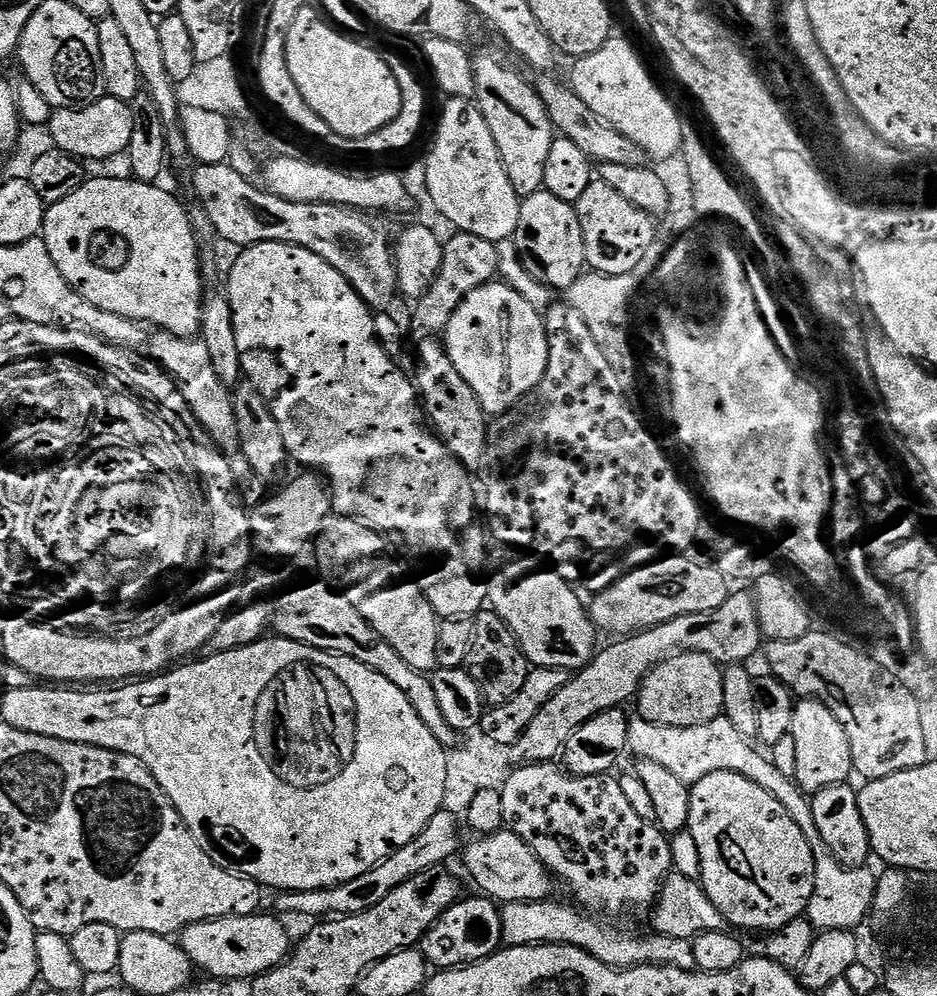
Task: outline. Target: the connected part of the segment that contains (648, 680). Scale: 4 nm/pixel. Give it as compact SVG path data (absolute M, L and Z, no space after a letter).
M697 652L679 653L673 656L671 660L663 660L644 679L644 685L640 687L638 693L638 701L640 700L638 714L643 720L649 720L662 726L682 726L683 728L686 726L702 726L723 713L723 681L724 674L721 665L710 659L706 654L698 654Z

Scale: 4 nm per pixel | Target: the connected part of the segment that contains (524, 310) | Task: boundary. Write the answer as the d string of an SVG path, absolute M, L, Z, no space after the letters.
M493 282L466 294L458 310L454 310L454 318L450 318L448 328L442 333L442 343L458 374L462 374L470 390L478 394L478 402L485 412L497 417L517 407L536 384L542 382L548 369L549 335L541 309L530 306L530 302L526 302L526 298L522 298L522 294L515 292L508 284Z

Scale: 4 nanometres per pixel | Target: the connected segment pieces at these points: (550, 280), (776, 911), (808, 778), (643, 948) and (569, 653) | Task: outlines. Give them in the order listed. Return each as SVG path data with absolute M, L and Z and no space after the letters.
M543 190L523 197L514 237L524 269L549 290L567 290L585 275L584 235L573 205Z
M737 772L706 774L706 778L691 785L690 818L686 830L694 836L698 846L701 858L699 882L706 890L706 898L722 910L722 918L726 918L733 929L771 934L807 913L816 881L814 854L810 842L806 842L806 834L798 830L798 822L786 814L786 806L782 806L770 790L762 790L758 782L750 782L750 778Z
M800 698L792 719L794 738L794 779L803 792L815 794L835 784L845 783L853 775L850 738L842 730L842 722L820 700Z
M555 899L535 900L534 902L510 902L500 908L502 918L502 938L510 948L531 944L565 944L578 950L586 950L598 962L606 962L611 968L637 968L643 964L665 964L687 972L697 971L694 962L692 941L686 938L670 938L659 934L635 936L623 932L612 924L599 924L595 915L579 907L555 904Z
M524 559L528 560L512 560L509 564L502 565L493 576L491 573L487 577L487 603L490 605L491 611L496 612L498 618L502 618L502 622L506 622L506 626L510 626L514 638L518 638L518 642L526 654L529 665L538 668L560 668L569 674L585 668L598 651L598 643L596 644L598 629L592 622L585 601L583 604L576 597L577 589L562 578L558 578L558 574L551 567L539 568L532 561L535 559Z

